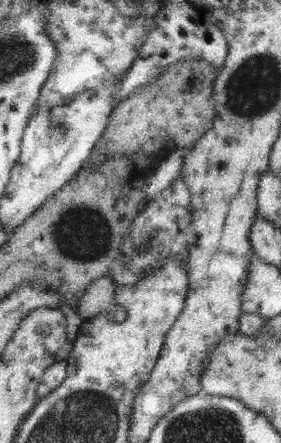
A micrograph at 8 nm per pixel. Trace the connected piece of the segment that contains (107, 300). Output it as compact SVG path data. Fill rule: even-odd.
M105 275L86 286L77 306L77 313L82 319L108 317L116 323L127 318L127 311L117 305L117 284L112 277Z

